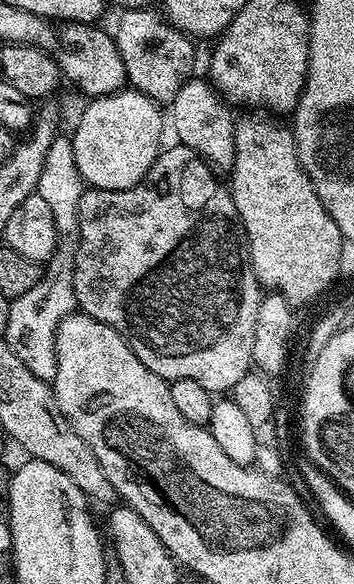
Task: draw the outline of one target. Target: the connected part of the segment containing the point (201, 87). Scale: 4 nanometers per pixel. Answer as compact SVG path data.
M189 79L180 88L178 95L170 103L170 129L176 132L175 140L181 145L190 147L202 160L208 162L217 171L231 170L234 163L234 139L236 138L236 121L233 110L227 101L220 96L207 79Z

